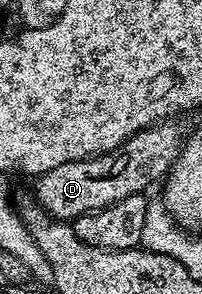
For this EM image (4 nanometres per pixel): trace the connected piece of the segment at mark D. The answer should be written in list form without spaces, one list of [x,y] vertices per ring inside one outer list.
[[[179,120],[156,122],[148,130],[137,132],[116,150],[69,164],[57,164],[49,172],[38,175],[34,197],[47,213],[60,220],[74,220],[94,210],[103,210],[130,194],[150,191],[155,181],[166,179],[177,156],[183,151],[185,129]]]

